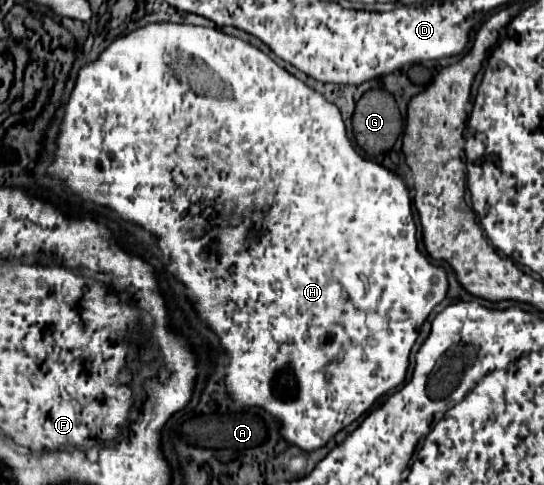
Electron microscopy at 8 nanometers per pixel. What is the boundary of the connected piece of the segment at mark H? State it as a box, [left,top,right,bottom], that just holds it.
[48,23,448,451]

